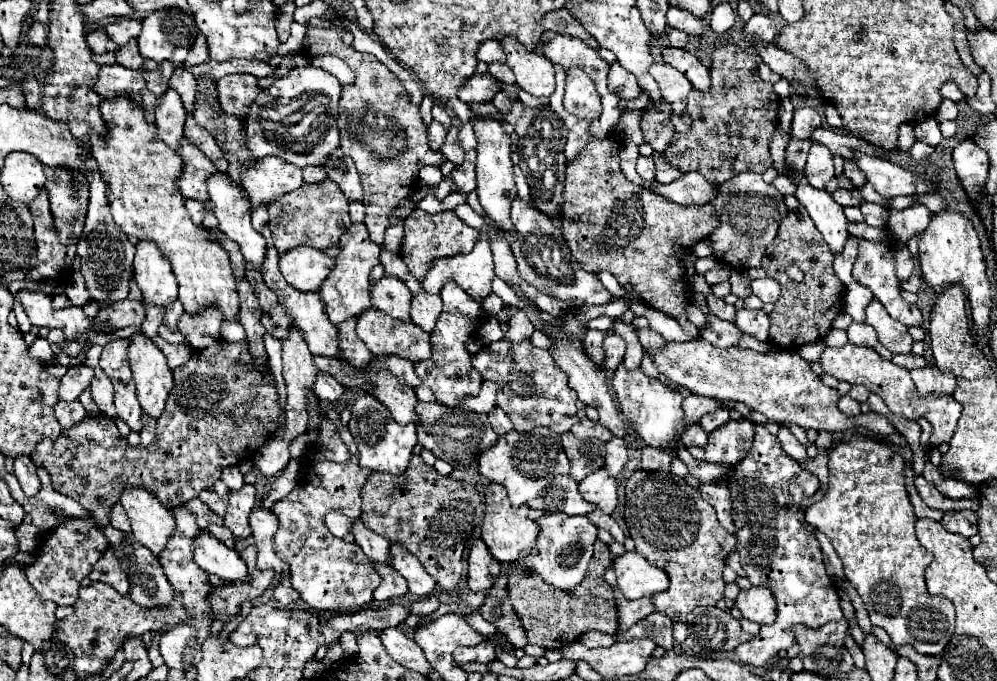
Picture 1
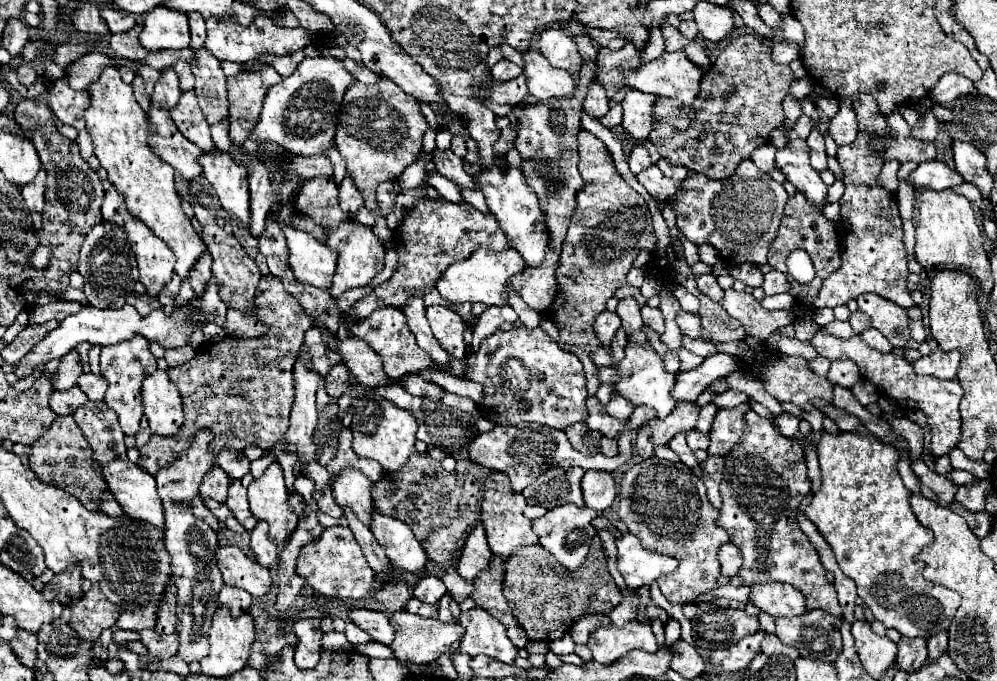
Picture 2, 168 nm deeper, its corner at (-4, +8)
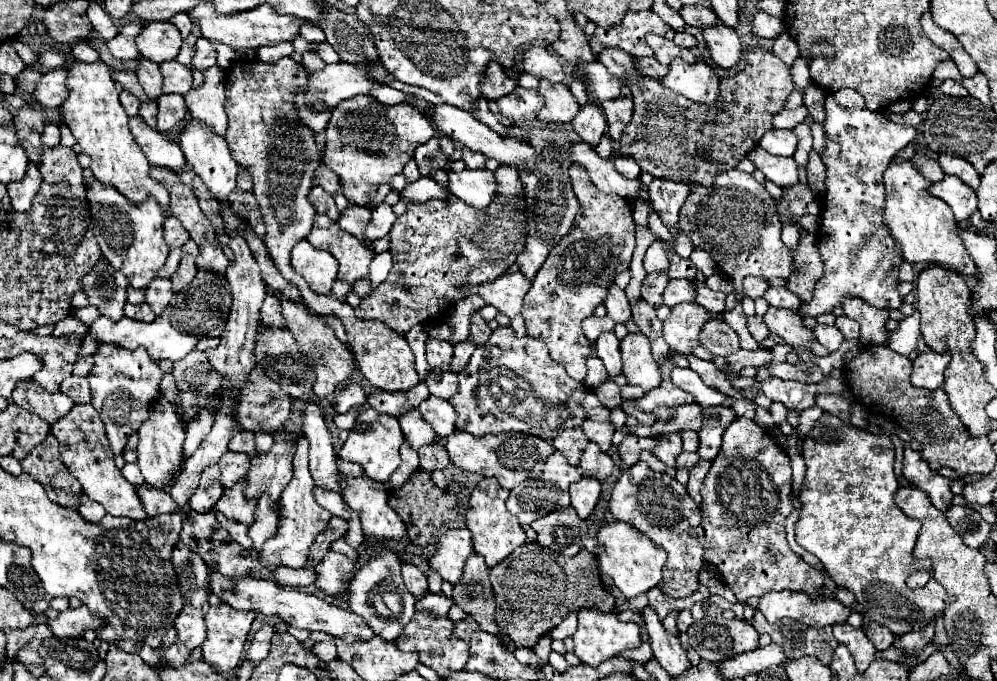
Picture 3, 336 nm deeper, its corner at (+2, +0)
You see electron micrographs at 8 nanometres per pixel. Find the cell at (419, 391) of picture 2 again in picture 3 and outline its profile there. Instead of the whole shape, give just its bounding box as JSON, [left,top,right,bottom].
[419,396,455,438]

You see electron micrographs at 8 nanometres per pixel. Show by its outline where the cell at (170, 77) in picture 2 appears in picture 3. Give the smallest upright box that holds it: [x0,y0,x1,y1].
[137,58,163,100]

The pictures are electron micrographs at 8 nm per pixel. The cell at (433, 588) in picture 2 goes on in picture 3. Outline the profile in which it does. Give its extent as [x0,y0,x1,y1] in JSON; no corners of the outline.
[403,562,429,600]

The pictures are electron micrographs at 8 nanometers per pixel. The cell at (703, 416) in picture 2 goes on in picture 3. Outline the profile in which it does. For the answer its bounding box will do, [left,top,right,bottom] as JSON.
[681,430,699,452]

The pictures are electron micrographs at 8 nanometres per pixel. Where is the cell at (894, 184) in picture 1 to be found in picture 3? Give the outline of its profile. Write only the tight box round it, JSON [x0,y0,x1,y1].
[929,176,977,222]

